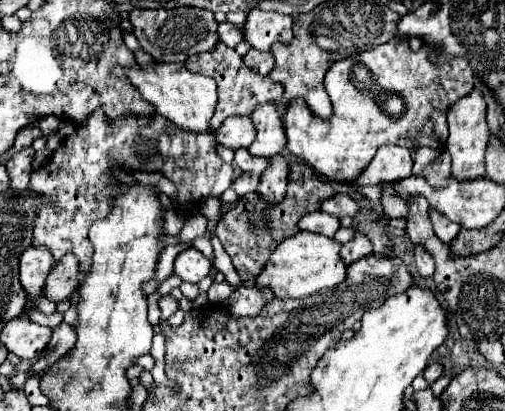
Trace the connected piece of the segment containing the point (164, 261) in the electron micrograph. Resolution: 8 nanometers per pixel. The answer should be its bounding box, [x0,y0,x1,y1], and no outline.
[153,241,193,281]

